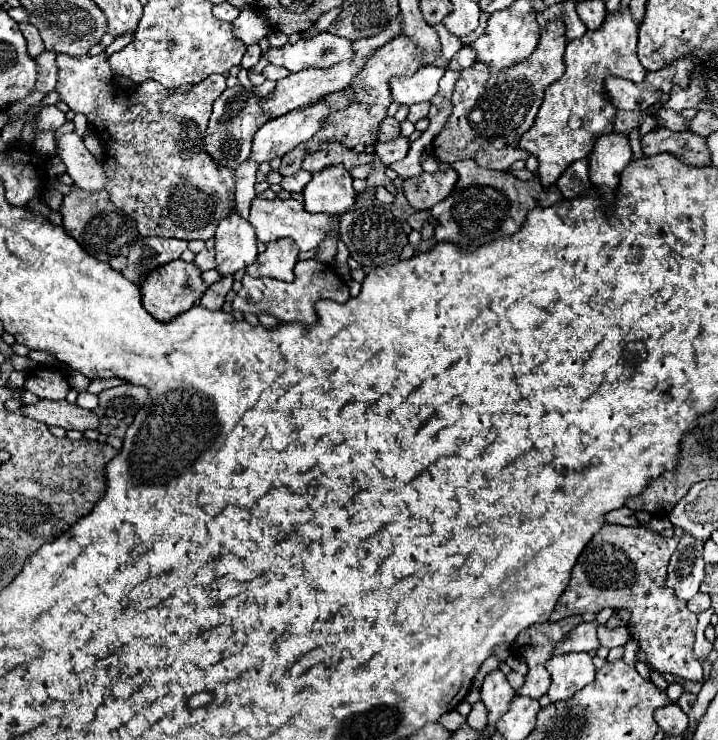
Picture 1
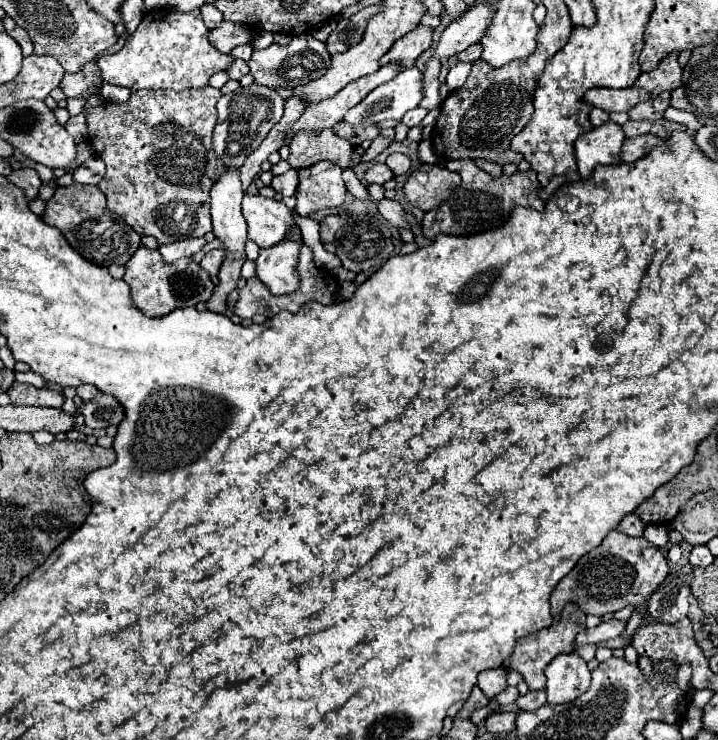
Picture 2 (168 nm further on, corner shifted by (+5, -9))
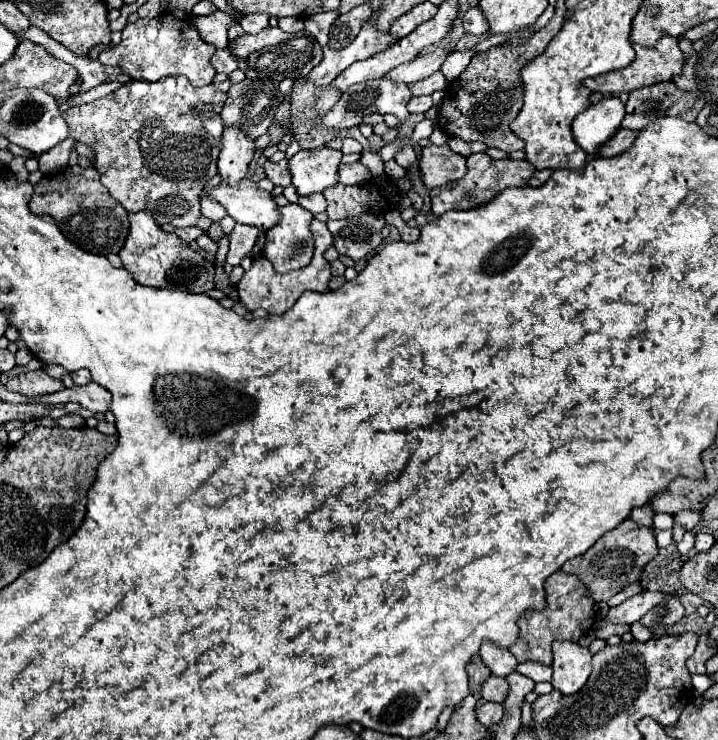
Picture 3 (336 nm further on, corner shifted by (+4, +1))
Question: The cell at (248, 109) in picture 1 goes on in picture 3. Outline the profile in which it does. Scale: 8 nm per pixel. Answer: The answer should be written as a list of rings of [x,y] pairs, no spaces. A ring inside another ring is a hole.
[[[245,79],[231,85],[227,91],[227,101],[221,111],[223,123],[239,125],[251,139],[257,139],[267,133],[273,123],[273,113],[283,101],[277,81]]]

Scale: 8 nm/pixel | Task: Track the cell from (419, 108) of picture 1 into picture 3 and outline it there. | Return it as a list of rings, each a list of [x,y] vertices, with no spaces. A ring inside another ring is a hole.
[[[429,95],[427,97],[413,97],[409,101],[407,109],[409,109],[409,113],[425,113],[427,109],[431,109],[431,105],[433,105],[433,99]]]

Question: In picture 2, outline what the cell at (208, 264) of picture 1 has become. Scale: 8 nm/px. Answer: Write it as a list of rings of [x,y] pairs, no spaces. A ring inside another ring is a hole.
[[[216,249],[216,251],[210,251],[210,253],[204,255],[204,259],[200,261],[200,267],[214,277],[218,273],[222,261],[224,261],[224,251],[222,249]]]

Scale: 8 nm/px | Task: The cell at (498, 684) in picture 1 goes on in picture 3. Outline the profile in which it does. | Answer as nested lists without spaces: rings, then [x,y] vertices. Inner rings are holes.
[[[485,641],[481,645],[481,659],[497,677],[507,677],[507,673],[513,673],[517,667],[517,659],[509,653],[509,649],[503,649],[493,641]]]

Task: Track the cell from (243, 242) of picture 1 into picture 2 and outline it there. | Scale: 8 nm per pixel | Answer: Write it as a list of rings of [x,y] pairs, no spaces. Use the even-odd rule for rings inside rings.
[[[226,169],[226,173],[214,183],[212,191],[212,231],[216,239],[222,241],[222,249],[226,257],[238,259],[244,255],[246,247],[246,221],[240,211],[240,203],[244,197],[238,169]]]

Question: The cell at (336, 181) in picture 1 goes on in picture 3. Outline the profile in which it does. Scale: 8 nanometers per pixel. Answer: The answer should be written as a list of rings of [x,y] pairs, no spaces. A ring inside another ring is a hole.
[[[321,147],[321,149],[301,149],[297,155],[289,159],[289,171],[293,177],[293,185],[299,195],[313,195],[337,183],[337,167],[341,163],[343,153],[337,149]]]

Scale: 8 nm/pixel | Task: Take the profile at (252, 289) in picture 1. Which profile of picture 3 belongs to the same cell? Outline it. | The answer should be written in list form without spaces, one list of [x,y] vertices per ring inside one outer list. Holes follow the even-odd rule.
[[[313,219],[311,223],[311,231],[315,235],[315,255],[311,259],[311,263],[303,269],[295,269],[291,273],[275,273],[271,261],[267,261],[267,257],[259,255],[253,259],[253,265],[249,271],[243,273],[241,281],[235,285],[237,293],[239,293],[239,301],[249,309],[249,311],[255,311],[255,309],[265,309],[269,315],[283,315],[289,307],[293,307],[293,303],[297,301],[299,295],[303,295],[305,291],[327,291],[327,283],[331,279],[331,265],[329,261],[323,257],[323,253],[333,245],[333,237],[327,229],[325,223]]]

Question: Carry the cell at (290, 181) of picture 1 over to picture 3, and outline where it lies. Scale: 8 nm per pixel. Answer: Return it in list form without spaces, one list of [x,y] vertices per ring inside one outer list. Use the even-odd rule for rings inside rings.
[[[283,159],[279,163],[265,161],[263,163],[263,171],[265,171],[265,177],[269,181],[273,181],[275,185],[279,185],[279,187],[291,185],[291,173],[289,173],[289,167],[287,167],[287,159]]]

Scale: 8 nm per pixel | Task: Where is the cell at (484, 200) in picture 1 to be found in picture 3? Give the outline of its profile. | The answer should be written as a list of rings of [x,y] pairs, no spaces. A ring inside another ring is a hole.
[[[473,153],[467,157],[467,173],[465,177],[447,183],[443,187],[431,189],[431,203],[433,213],[443,215],[451,209],[473,209],[479,205],[489,203],[495,195],[499,195],[507,187],[523,187],[527,185],[527,179],[535,173],[535,167],[529,161],[513,161],[513,159],[501,159],[495,161],[485,153]]]

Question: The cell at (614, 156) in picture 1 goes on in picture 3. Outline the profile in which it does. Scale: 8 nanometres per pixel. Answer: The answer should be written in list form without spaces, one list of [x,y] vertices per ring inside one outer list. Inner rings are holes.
[[[603,97],[573,119],[573,137],[585,153],[593,155],[607,139],[613,137],[613,133],[617,133],[623,117],[623,101],[619,97]]]

